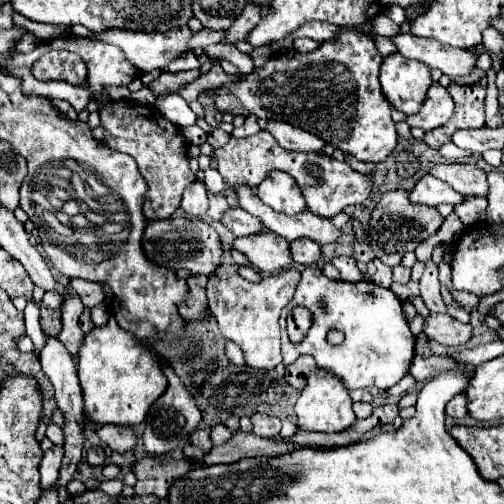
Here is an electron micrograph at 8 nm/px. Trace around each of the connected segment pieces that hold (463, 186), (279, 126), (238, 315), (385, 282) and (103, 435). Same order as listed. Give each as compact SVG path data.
M438 163L430 171L440 181L446 181L462 195L486 197L488 195L488 179L482 169L472 163Z
M268 121L266 131L278 141L282 149L288 151L320 151L326 143L304 129L298 129L284 121Z
M220 265L208 279L206 295L208 307L214 313L220 333L226 341L234 341L246 359L246 365L252 369L274 369L282 361L280 353L280 311L294 297L296 285L300 283L300 271L288 269L278 275L264 277L260 283L250 283L242 279L236 271L236 265Z
M375 258L373 263L376 267L376 273L373 276L373 282L384 288L389 288L392 280L392 269L384 265L379 259Z
M104 425L98 429L98 437L104 445L108 445L112 451L118 451L118 453L132 451L136 445L136 435L134 435L132 427Z

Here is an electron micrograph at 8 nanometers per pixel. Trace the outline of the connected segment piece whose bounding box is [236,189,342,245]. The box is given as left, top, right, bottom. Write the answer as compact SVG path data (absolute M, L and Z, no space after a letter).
M238 189L236 195L240 199L242 209L254 213L270 231L284 237L286 241L306 237L320 245L326 245L336 243L342 237L342 229L338 229L332 221L310 213L308 209L298 213L298 217L282 217L280 213L274 213L268 205L262 205L262 201L258 201L258 197L250 189Z

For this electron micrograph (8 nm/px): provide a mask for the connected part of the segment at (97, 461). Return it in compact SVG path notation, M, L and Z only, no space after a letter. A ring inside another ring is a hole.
M90 447L88 453L86 453L86 461L90 467L98 467L98 465L104 465L104 449L102 447Z

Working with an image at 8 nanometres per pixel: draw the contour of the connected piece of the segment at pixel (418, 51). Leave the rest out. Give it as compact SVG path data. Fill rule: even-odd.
M412 33L394 35L392 43L396 45L398 53L402 53L404 57L422 61L428 67L436 67L448 77L468 75L476 63L476 55L478 55L476 51L464 51L458 47L442 45L436 39L416 37Z

